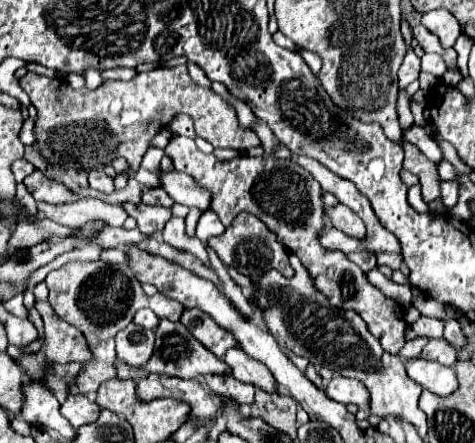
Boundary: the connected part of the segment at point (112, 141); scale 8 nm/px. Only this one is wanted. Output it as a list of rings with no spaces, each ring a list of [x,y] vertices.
[[[175,66],[175,68],[155,68],[149,72],[141,72],[137,74],[133,80],[129,82],[121,82],[121,80],[103,80],[99,84],[99,88],[95,90],[73,90],[67,82],[63,82],[61,78],[47,78],[47,76],[37,76],[33,72],[27,72],[21,78],[21,88],[29,94],[31,104],[37,108],[37,120],[35,120],[35,148],[39,148],[41,156],[59,168],[75,168],[75,170],[99,170],[107,164],[111,164],[115,158],[125,158],[127,164],[131,166],[133,172],[139,170],[143,152],[147,152],[153,136],[157,132],[161,132],[163,128],[167,128],[171,124],[171,120],[177,114],[187,114],[193,118],[195,122],[195,130],[197,136],[209,140],[215,148],[233,148],[233,150],[247,150],[253,148],[259,142],[257,134],[253,130],[247,130],[243,126],[239,126],[237,120],[237,112],[235,108],[221,98],[219,94],[215,94],[211,88],[201,88],[197,86],[189,74],[187,74],[187,66]]]

